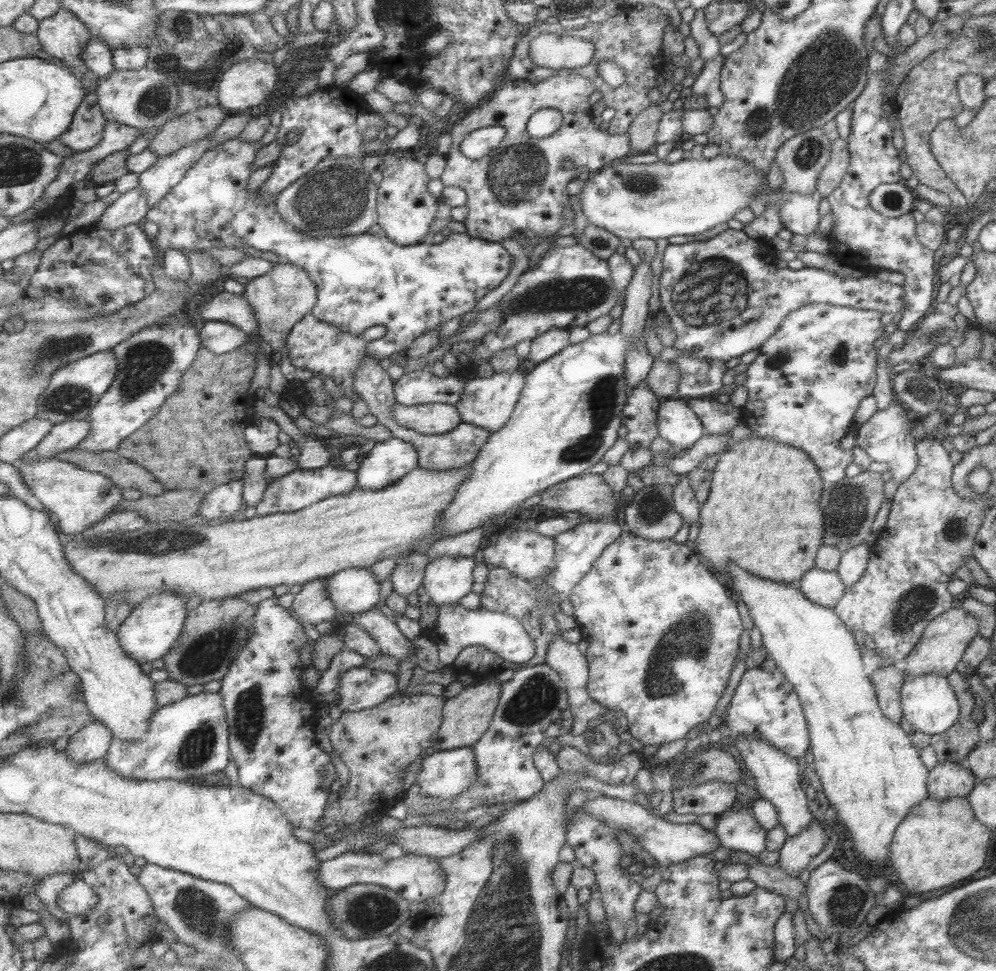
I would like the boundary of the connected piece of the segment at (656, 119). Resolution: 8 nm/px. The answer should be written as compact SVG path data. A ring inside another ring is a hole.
M652 104L635 118L627 132L635 152L646 153L650 146L657 143L658 125L663 114L660 106Z

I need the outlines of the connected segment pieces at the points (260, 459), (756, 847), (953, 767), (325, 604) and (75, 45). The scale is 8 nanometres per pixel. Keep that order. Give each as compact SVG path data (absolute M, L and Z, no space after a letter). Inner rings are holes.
M257 455L248 461L247 474L244 478L246 506L257 508L266 497L269 488L268 465L269 456Z
M748 803L736 811L730 806L726 812L717 816L716 831L714 834L720 838L721 846L732 851L748 852L758 858L766 850L765 842L767 832L756 823Z
M939 762L936 768L929 771L927 778L929 797L936 800L967 797L976 781L972 770L963 768L959 763Z
M319 577L306 583L303 590L296 595L292 607L302 622L316 626L322 622L330 622L338 616L340 610L332 600L328 585L330 577Z
M63 8L56 16L41 21L38 36L48 54L62 59L74 70L85 74L83 82L89 93L99 90L102 77L88 67L86 59L80 57L86 52L88 44L96 38L83 19Z

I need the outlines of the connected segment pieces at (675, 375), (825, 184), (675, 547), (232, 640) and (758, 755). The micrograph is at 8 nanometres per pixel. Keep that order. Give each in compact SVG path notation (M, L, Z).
M659 358L655 359L648 373L647 382L648 388L658 398L666 400L677 397L678 385L680 384L678 366L671 361L663 361Z
M838 138L832 141L830 160L820 172L817 180L817 192L820 193L822 199L827 199L827 196L838 188L849 166L850 152L848 152L847 140Z
M624 532L618 540L614 541L596 560L594 568L580 581L571 596L575 609L574 619L582 630L582 638L588 642L587 660L590 664L590 682L587 690L592 699L602 707L616 710L625 720L624 726L628 728L627 737L637 746L662 745L676 740L681 740L701 723L707 722L712 717L718 701L725 687L729 684L730 673L735 667L740 655L740 636L744 627L736 605L737 597L730 587L714 570L705 563L693 544L678 543L674 539L652 541L642 538L632 532Z
M230 597L206 600L199 607L192 609L181 640L164 658L170 679L187 686L204 685L212 681L223 682L232 668L232 662L250 644L250 638L256 632L256 614L259 608L258 603L251 603L240 597Z
M740 734L737 736L736 748L742 755L745 771L756 781L756 788L762 799L772 802L778 810L779 824L788 837L805 832L814 822L815 816L808 809L806 791L800 783L800 764L790 756L780 752L765 741L760 741L756 734Z

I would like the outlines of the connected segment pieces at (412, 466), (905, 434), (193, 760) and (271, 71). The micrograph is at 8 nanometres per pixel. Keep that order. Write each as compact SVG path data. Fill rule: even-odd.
M390 438L386 442L378 442L370 453L361 458L359 487L365 490L385 490L401 482L404 477L420 467L420 450L403 438Z
M894 398L888 408L876 411L865 424L857 426L856 444L864 449L874 462L886 462L887 471L892 474L891 480L898 483L908 480L918 466L919 456L916 452L915 440L910 434L912 420L913 416L906 406L898 398Z
M203 692L188 696L170 706L161 706L143 742L127 742L115 737L110 753L105 757L108 766L124 778L136 780L188 780L227 770L233 760L232 731L225 699L221 692Z
M244 59L236 63L220 83L221 105L233 114L256 112L276 90L280 72L274 63Z

